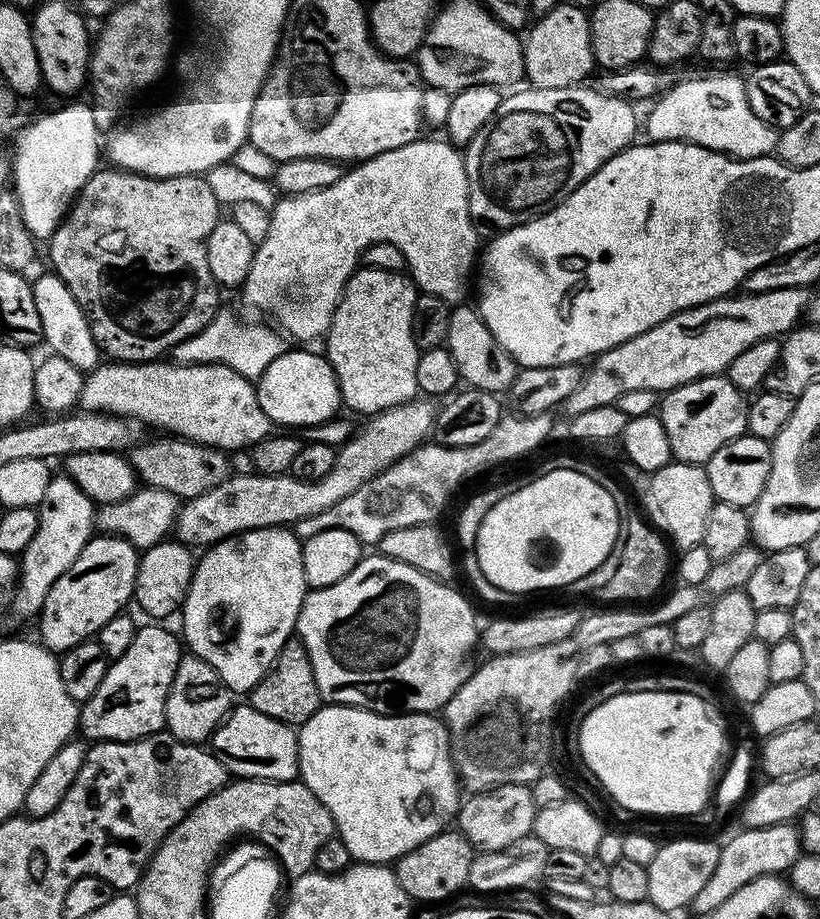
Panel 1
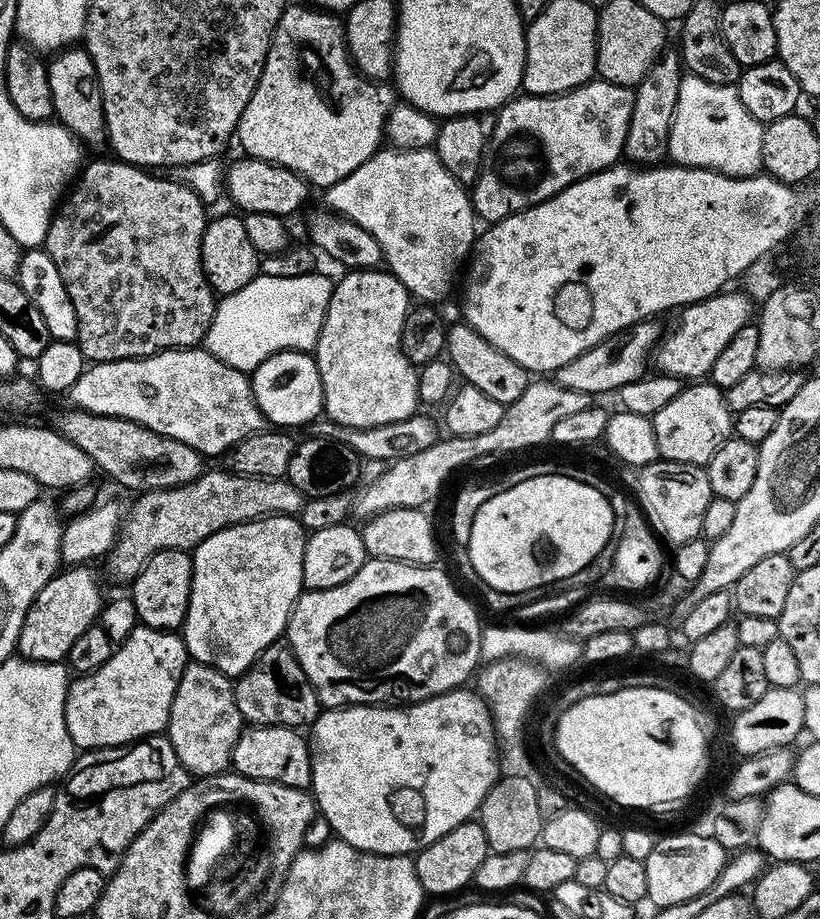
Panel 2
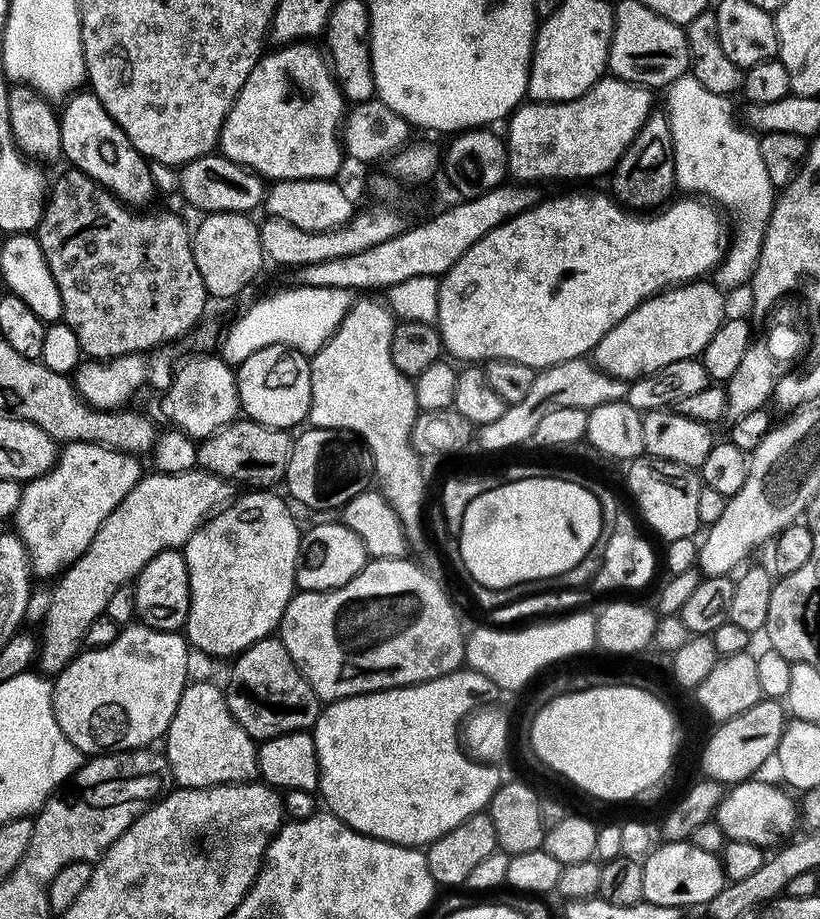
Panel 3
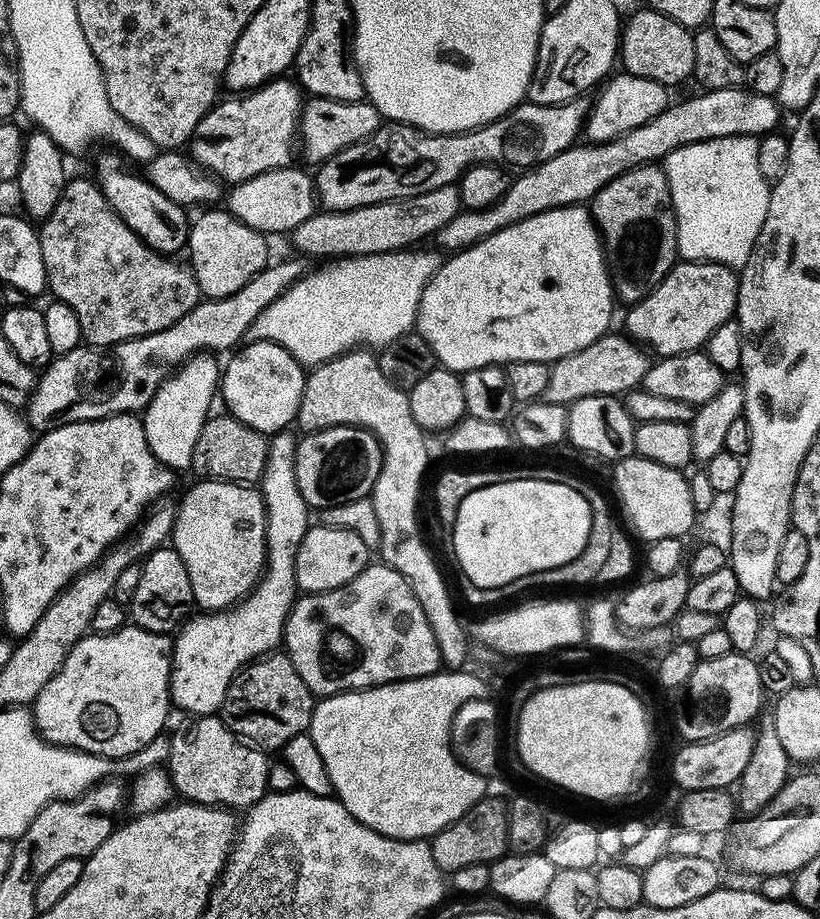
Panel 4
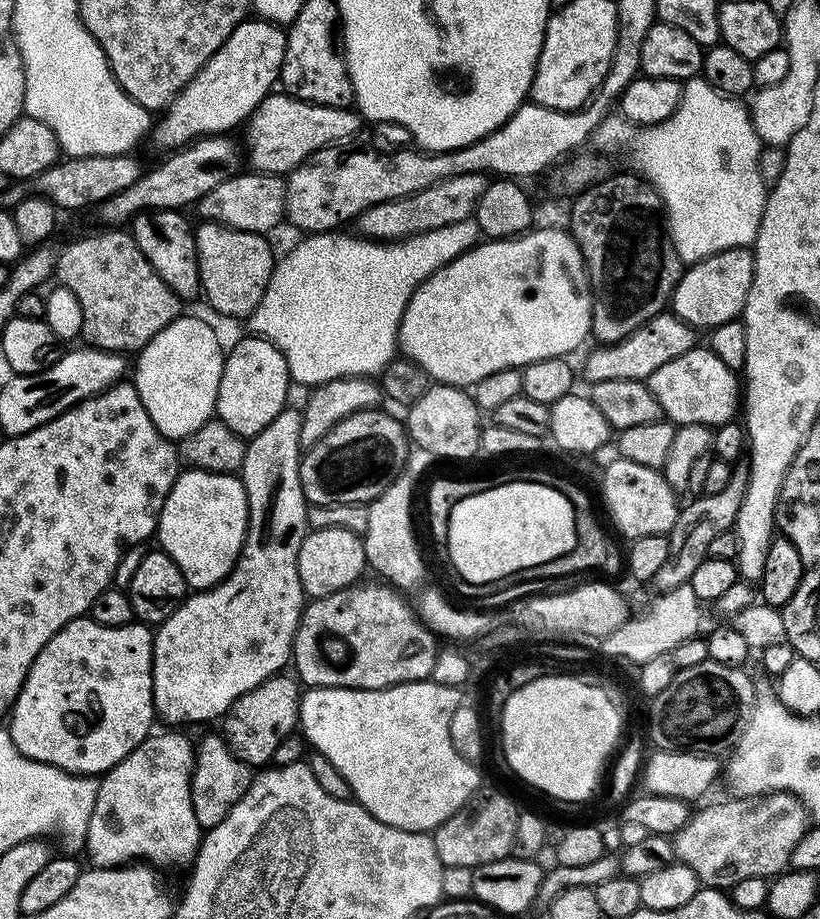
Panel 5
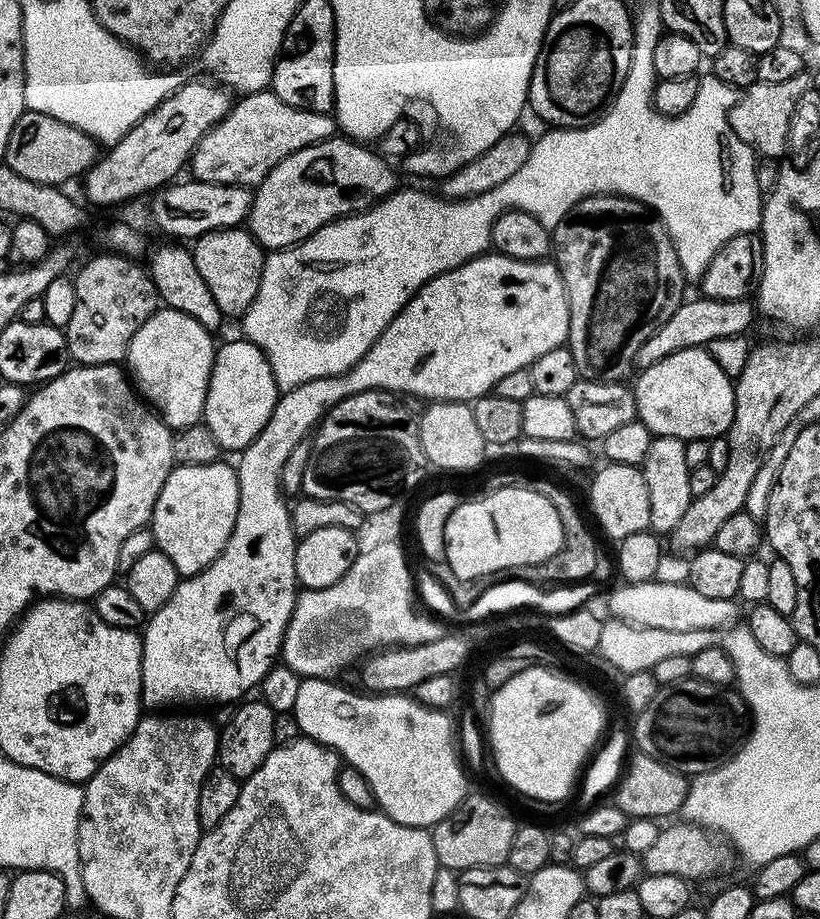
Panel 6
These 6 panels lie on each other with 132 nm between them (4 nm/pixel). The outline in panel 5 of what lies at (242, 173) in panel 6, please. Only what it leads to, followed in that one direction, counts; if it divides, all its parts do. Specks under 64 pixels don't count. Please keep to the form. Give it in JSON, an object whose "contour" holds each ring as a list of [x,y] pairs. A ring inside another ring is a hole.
{"contour":[[[270,94],[259,104],[248,117],[248,148],[246,144],[246,164],[253,172],[263,172],[269,176],[283,177],[294,171],[302,161],[310,158],[318,150],[335,145],[337,142],[348,142],[362,125],[362,117],[359,111],[352,108],[331,108],[321,104],[311,104],[305,100],[298,100],[287,94]]]}

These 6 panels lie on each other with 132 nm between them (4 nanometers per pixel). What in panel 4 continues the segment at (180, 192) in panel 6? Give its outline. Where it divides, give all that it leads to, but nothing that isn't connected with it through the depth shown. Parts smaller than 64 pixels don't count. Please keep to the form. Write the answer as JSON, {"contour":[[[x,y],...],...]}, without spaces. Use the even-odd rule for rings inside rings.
{"contour":[[[277,166],[231,185],[230,191],[232,193],[228,196],[227,211],[237,216],[246,226],[265,234],[291,233],[292,229],[306,222],[306,218],[313,216],[318,208],[313,177],[307,176],[300,168]]]}

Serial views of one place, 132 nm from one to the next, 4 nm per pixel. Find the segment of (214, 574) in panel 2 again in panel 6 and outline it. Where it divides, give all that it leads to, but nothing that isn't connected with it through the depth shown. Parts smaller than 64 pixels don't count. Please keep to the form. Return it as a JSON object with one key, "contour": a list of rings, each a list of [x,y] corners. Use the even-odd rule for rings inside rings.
{"contour":[[[217,462],[206,466],[173,467],[172,473],[166,478],[162,486],[162,494],[158,494],[158,502],[152,511],[150,527],[156,539],[156,548],[174,562],[181,577],[196,576],[206,570],[222,554],[230,534],[234,530],[234,522],[238,518],[240,509],[240,495],[238,494],[238,478],[235,467],[231,463]]]}

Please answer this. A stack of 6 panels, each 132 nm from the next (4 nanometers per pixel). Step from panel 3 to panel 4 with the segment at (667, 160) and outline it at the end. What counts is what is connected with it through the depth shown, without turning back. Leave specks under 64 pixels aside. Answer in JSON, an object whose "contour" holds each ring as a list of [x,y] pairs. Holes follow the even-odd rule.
{"contour":[[[659,163],[639,164],[630,168],[618,178],[596,191],[590,201],[592,219],[604,245],[607,267],[610,269],[610,280],[615,291],[631,298],[640,298],[649,290],[661,284],[664,275],[677,263],[676,250],[676,211],[672,209],[672,195],[668,185],[668,173]]]}

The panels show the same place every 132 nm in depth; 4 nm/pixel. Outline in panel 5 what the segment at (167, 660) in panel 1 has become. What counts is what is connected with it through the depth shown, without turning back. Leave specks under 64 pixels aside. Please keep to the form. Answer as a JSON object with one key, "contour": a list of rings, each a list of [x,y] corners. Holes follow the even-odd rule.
{"contour":[[[81,618],[72,620],[66,626],[62,626],[62,630],[58,630],[58,634],[54,634],[54,638],[50,638],[50,642],[46,642],[46,646],[42,646],[38,658],[34,658],[34,662],[28,671],[28,676],[24,679],[24,685],[22,685],[20,692],[16,695],[15,702],[12,703],[10,715],[6,720],[6,723],[8,723],[6,724],[6,730],[14,742],[14,746],[18,746],[18,750],[26,758],[30,758],[34,762],[42,762],[43,764],[60,768],[64,772],[71,772],[73,776],[91,776],[96,778],[103,773],[109,772],[118,762],[122,762],[122,758],[126,758],[126,754],[134,751],[150,735],[153,731],[152,720],[155,721],[157,719],[156,708],[152,705],[153,639],[153,629],[143,622],[133,622],[126,626],[111,628],[110,626],[102,626],[90,618]]]}

